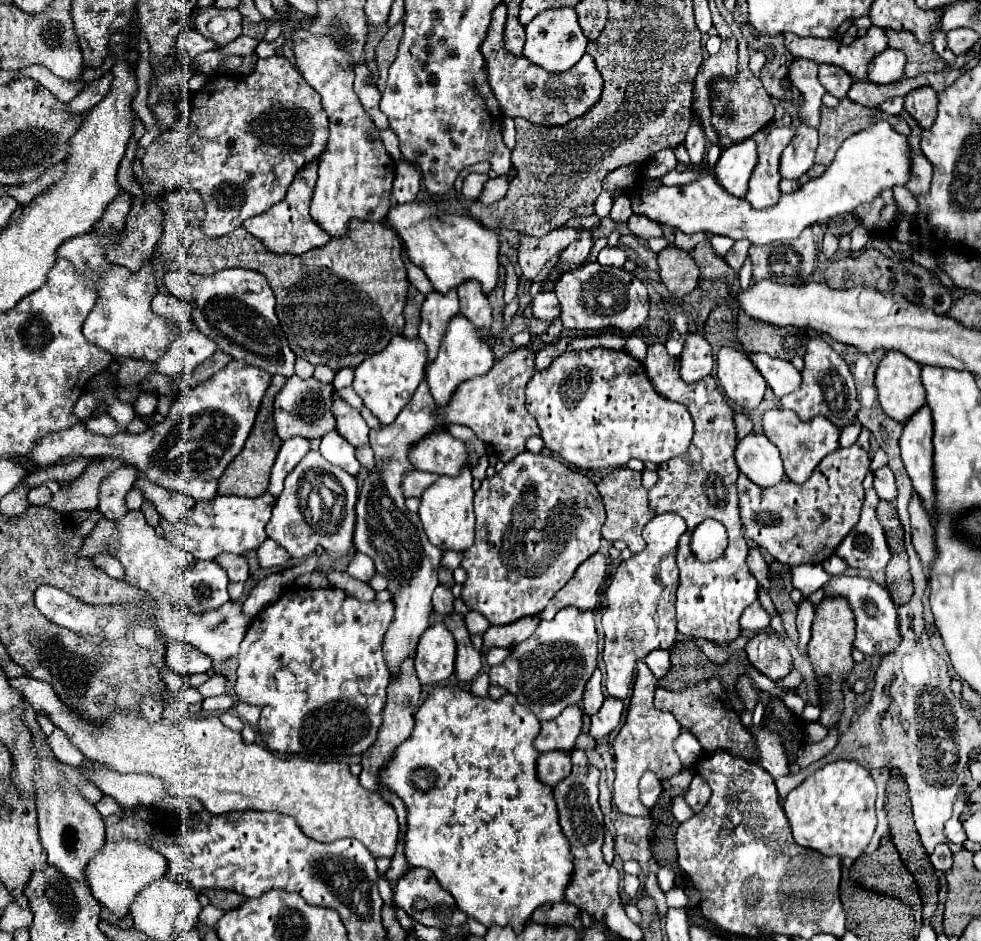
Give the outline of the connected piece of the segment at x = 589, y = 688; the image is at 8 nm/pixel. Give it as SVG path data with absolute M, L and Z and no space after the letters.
M596 668L592 678L588 680L586 684L586 690L584 690L584 698L582 698L582 708L588 716L596 714L600 710L604 702L604 694L602 694L602 672Z

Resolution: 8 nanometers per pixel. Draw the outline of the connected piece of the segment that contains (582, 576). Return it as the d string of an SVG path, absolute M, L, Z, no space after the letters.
M596 552L586 560L586 564L580 564L574 572L574 576L566 582L566 586L554 596L554 604L548 604L542 612L542 620L552 620L560 608L576 606L580 610L592 610L598 606L600 588L606 578L606 558Z

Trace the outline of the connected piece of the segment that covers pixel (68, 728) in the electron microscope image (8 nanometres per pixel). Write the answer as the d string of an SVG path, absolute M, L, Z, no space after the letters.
M20 676L10 680L10 686L18 690L36 710L36 714L48 716L56 728L64 730L70 738L70 742L84 754L84 758L108 764L120 774L130 772L142 772L156 778L162 778L166 782L166 790L170 796L176 798L196 798L204 804L204 808L212 814L228 814L236 810L262 810L262 812L280 812L284 816L292 816L300 830L316 840L316 842L336 842L342 838L356 838L360 840L372 854L374 860L378 858L392 858L396 852L396 840L398 840L398 820L394 814L394 808L376 796L376 792L364 790L360 786L358 776L350 774L348 764L333 760L330 762L315 762L300 756L292 757L291 760L282 760L266 748L258 744L246 744L240 736L240 732L234 732L222 724L218 716L208 718L186 718L180 722L170 720L158 720L148 722L138 710L128 712L116 712L108 718L108 724L92 724L80 718L76 712L72 712L50 684Z

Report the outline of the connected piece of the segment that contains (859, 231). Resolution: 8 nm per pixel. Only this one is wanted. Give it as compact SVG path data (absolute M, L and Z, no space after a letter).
M856 226L852 230L850 238L852 238L852 250L862 250L864 244L870 240L870 234L868 234L868 230L864 226Z

